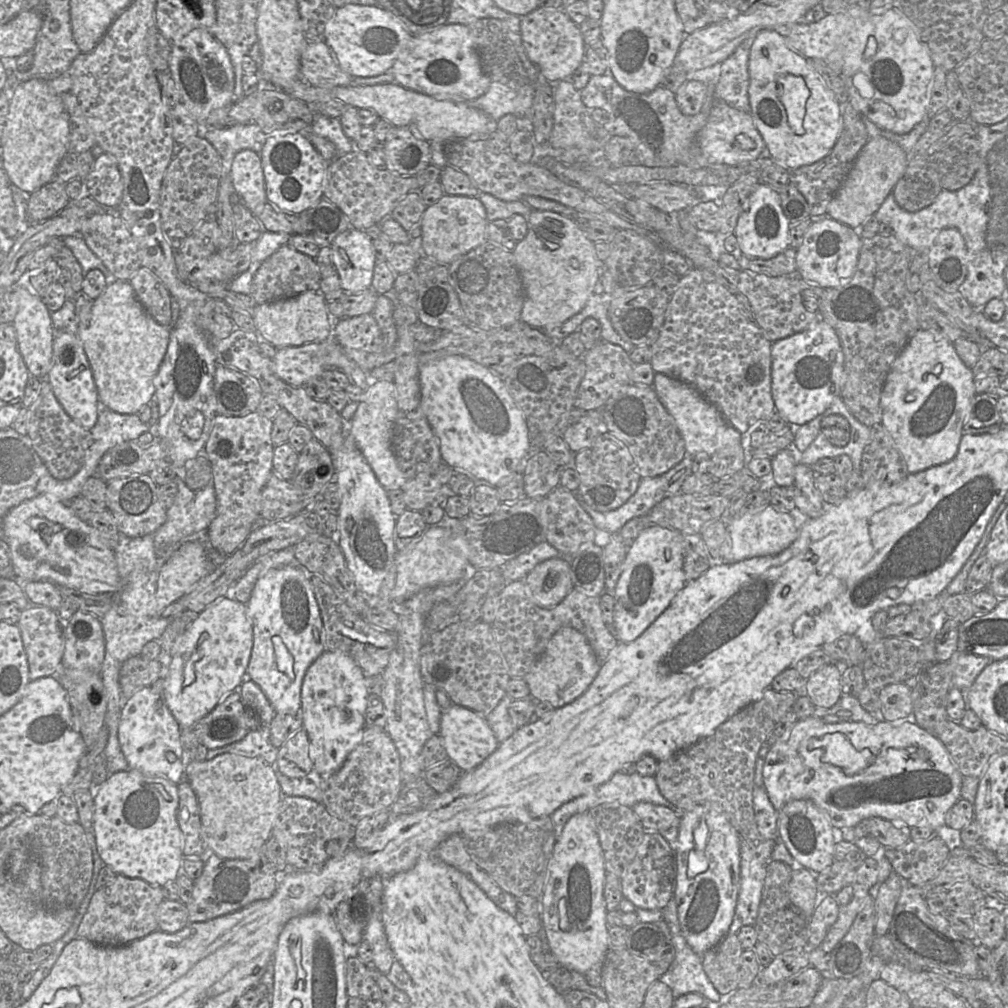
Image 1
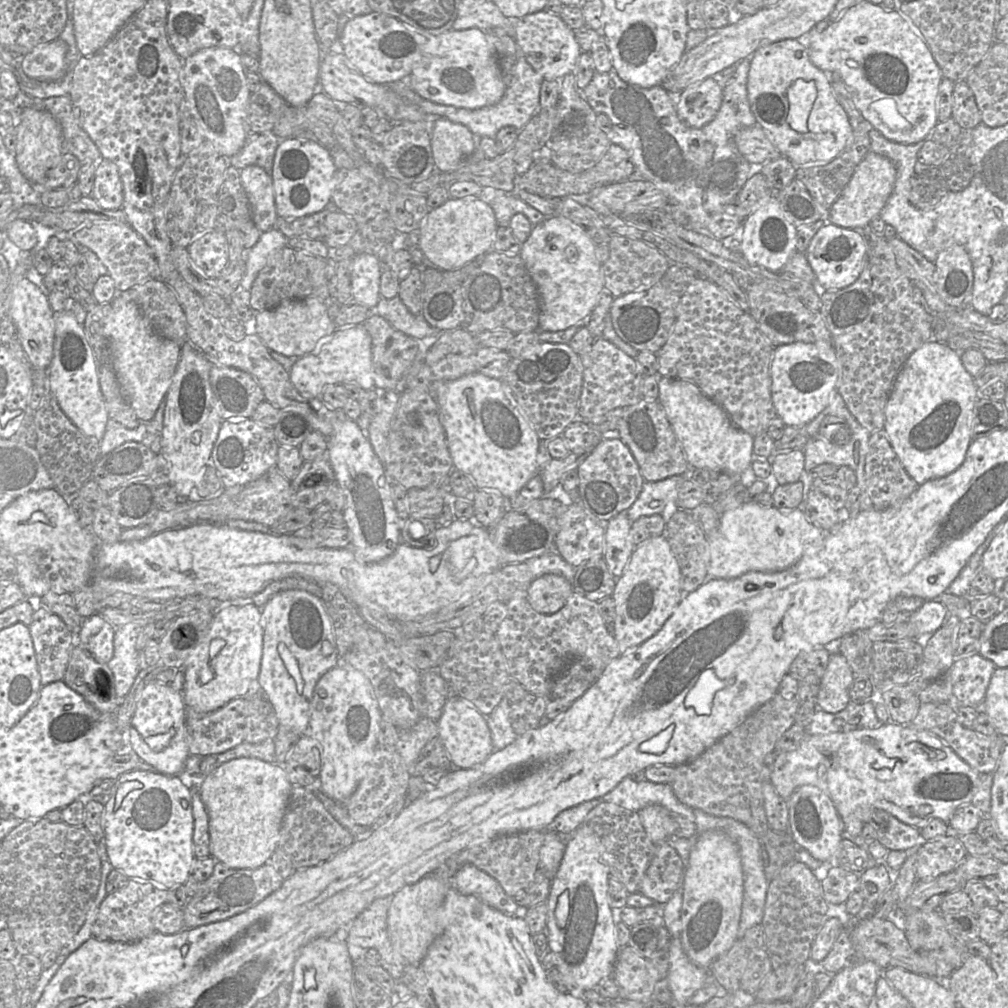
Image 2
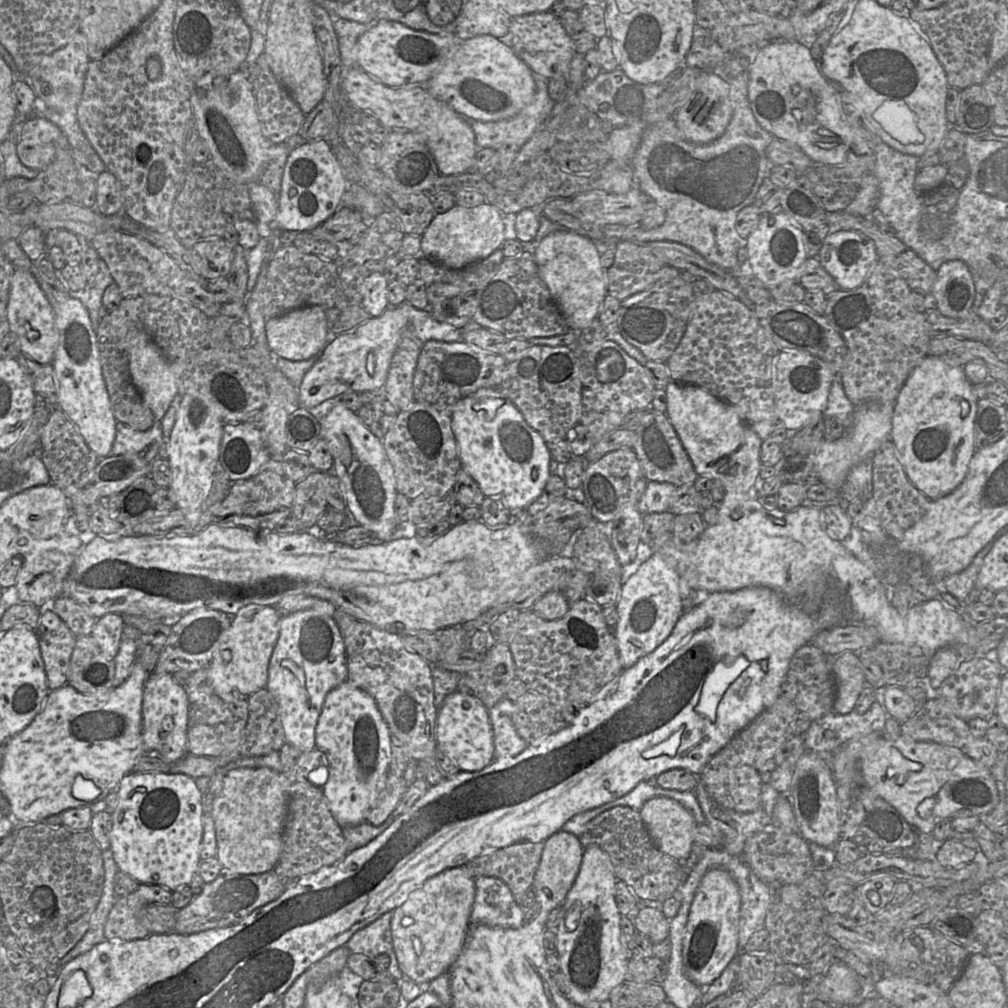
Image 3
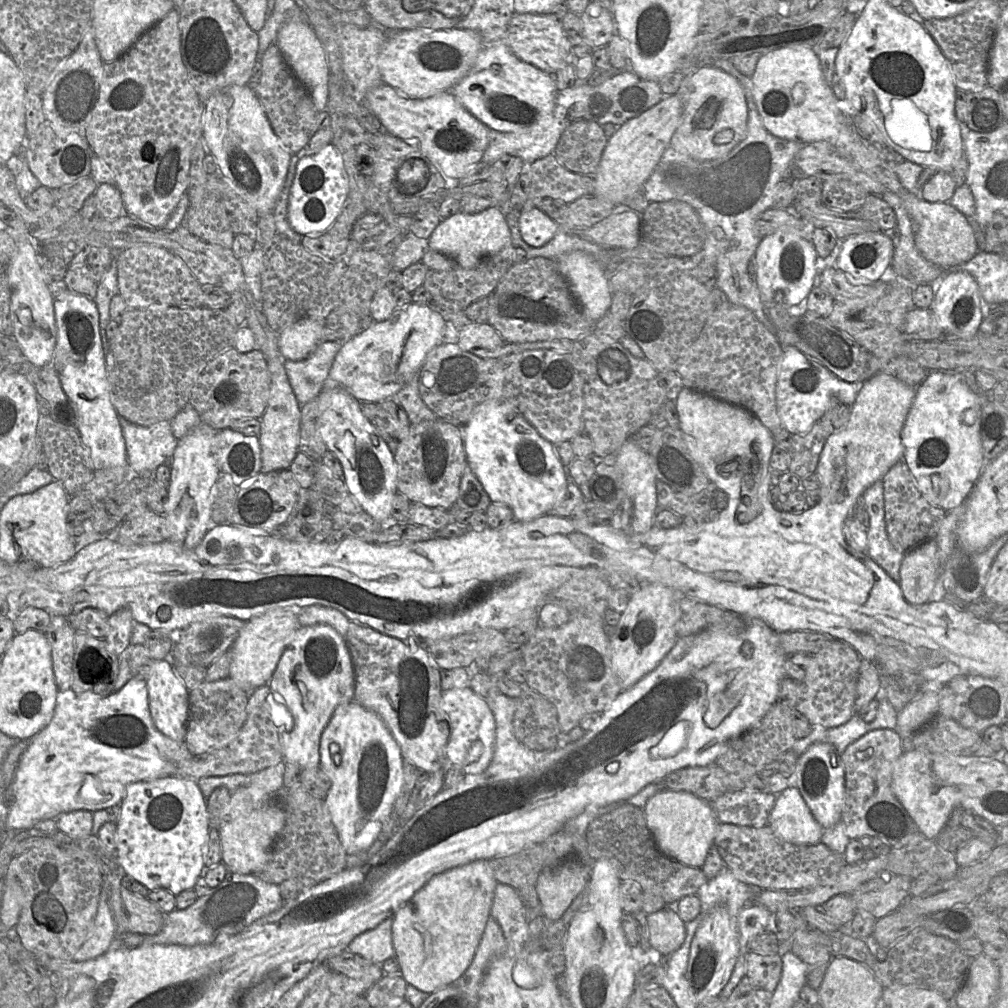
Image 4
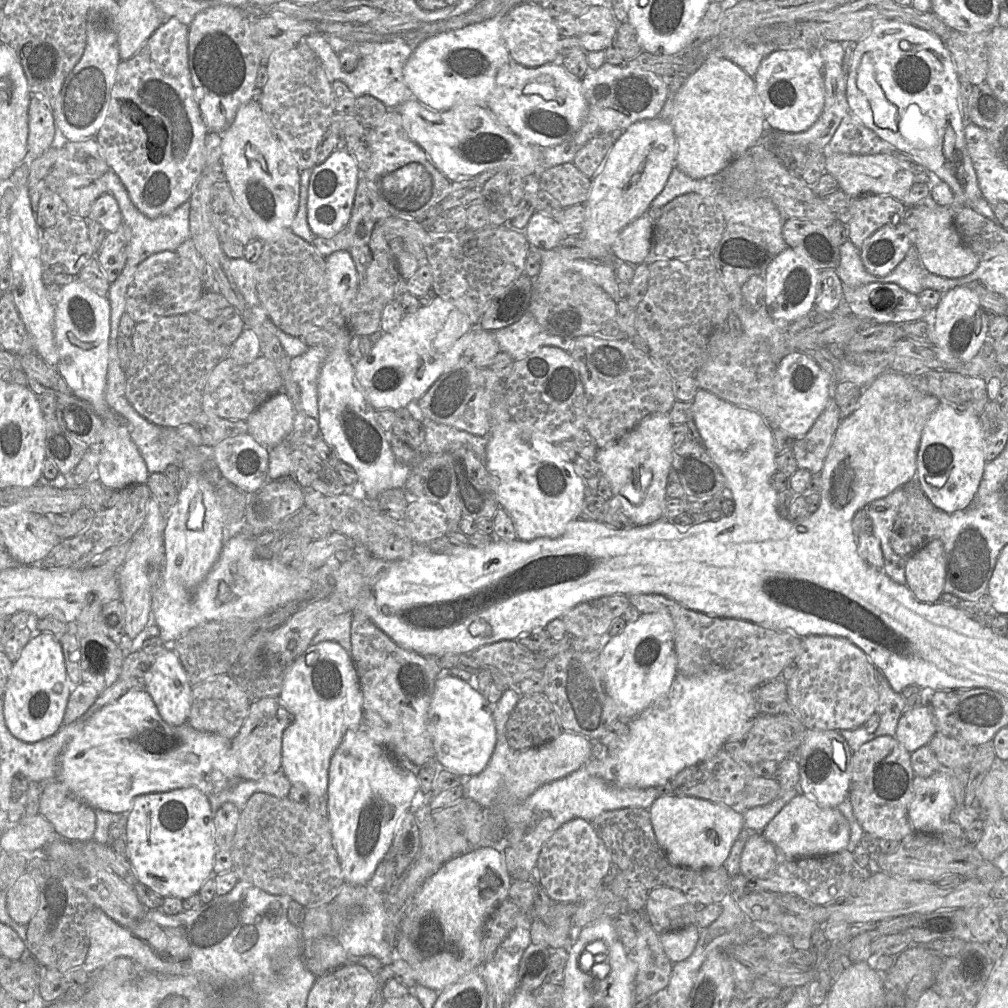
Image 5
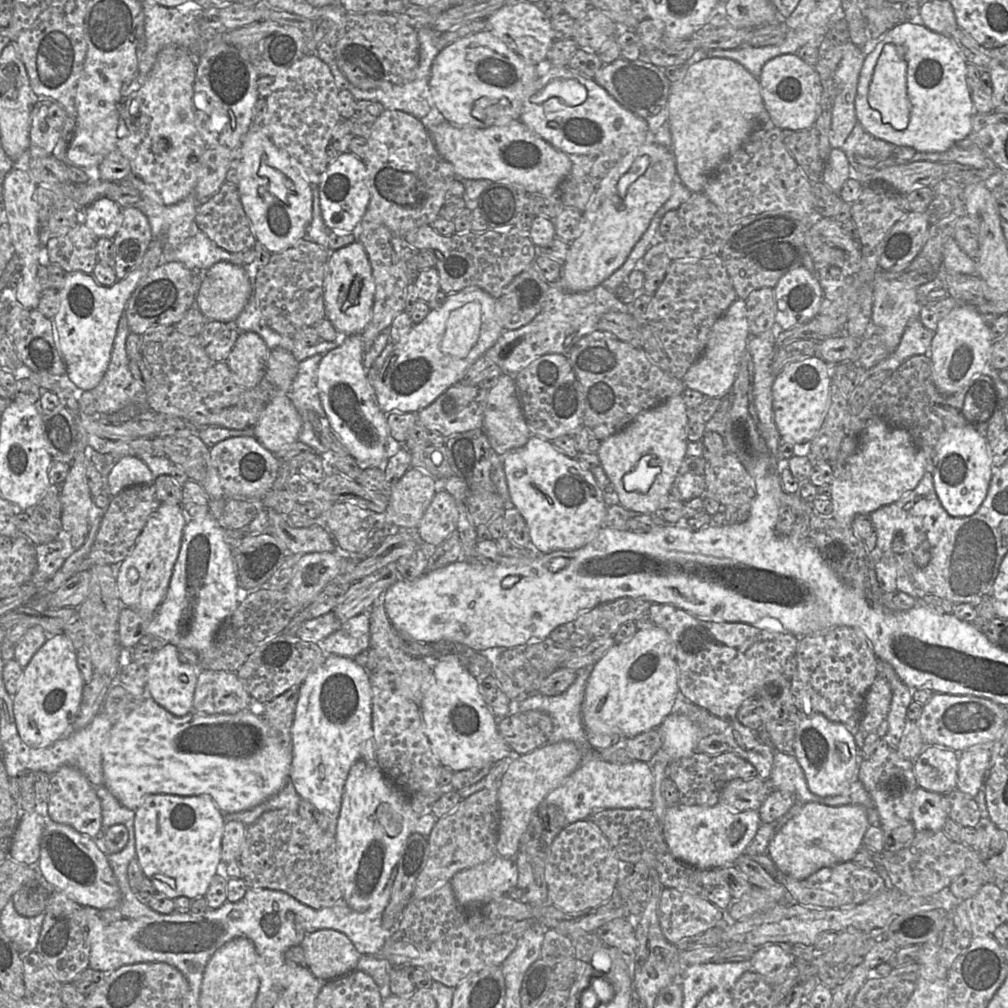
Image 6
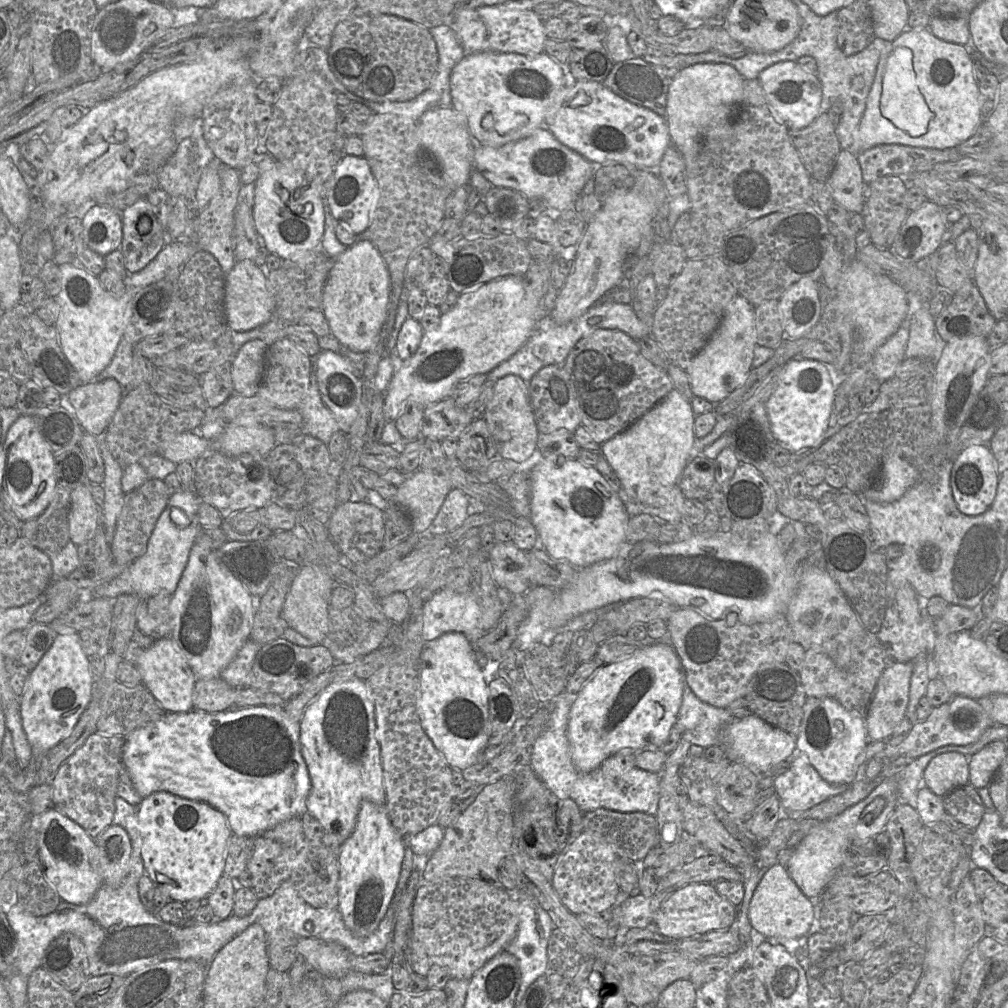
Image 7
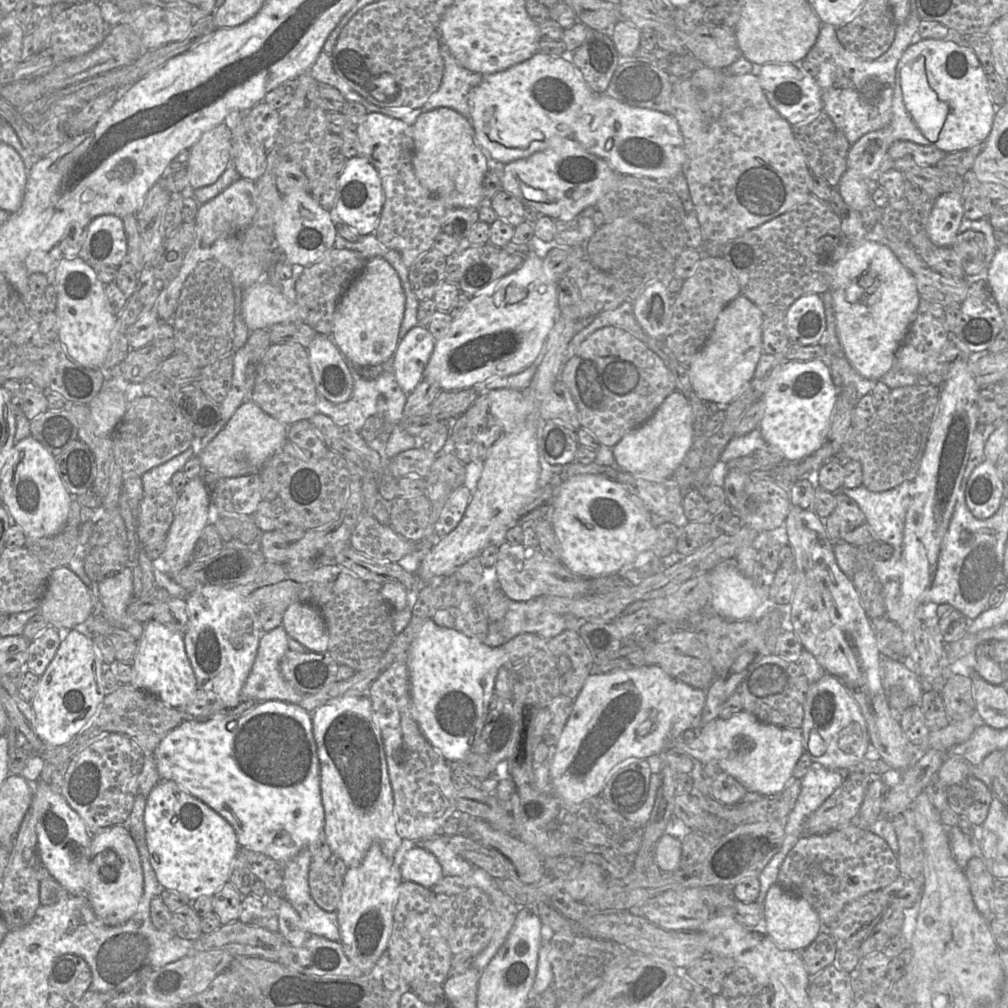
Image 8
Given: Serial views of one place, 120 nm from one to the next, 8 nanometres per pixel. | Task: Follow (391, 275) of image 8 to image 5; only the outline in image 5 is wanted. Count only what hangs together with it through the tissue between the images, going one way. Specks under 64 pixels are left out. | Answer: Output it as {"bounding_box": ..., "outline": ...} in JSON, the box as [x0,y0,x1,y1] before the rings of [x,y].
{"bounding_box":[326,250,359,307],"outline":[[[348,250],[334,252],[326,258],[329,295],[338,307],[348,306],[356,297],[359,275]]]}

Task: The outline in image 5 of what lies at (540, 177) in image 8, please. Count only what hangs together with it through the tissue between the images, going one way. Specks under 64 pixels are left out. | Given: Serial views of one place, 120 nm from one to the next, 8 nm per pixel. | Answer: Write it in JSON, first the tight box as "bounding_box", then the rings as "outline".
{"bounding_box":[398,99,541,182],"outline":[[[411,99],[398,107],[402,124],[409,137],[417,143],[428,155],[434,166],[451,182],[473,179],[486,171],[511,171],[520,174],[523,178],[529,175],[538,175],[541,171],[539,148],[524,142],[511,132],[485,105],[458,104],[440,111],[416,99]]]}

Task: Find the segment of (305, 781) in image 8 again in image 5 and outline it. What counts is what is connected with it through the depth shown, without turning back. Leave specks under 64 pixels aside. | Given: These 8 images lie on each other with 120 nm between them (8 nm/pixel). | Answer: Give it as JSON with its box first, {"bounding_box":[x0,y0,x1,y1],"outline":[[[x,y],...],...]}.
{"bounding_box":[59,688,238,814],"outline":[[[145,688],[129,689],[115,702],[88,717],[81,730],[67,744],[60,764],[59,780],[92,809],[127,814],[135,797],[153,792],[196,787],[205,795],[219,793],[238,779],[238,760],[230,740],[198,731],[187,722],[180,726],[166,723]]]}

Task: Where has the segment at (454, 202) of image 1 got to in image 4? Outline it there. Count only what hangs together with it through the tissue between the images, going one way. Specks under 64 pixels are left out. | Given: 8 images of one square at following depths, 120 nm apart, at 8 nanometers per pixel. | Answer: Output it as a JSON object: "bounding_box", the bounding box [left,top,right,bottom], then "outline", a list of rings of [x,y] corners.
{"bounding_box":[428,207,511,269],"outline":[[[489,207],[478,214],[460,211],[442,220],[428,239],[428,249],[452,258],[464,269],[471,269],[511,244],[510,238],[509,226],[501,210],[498,207]]]}

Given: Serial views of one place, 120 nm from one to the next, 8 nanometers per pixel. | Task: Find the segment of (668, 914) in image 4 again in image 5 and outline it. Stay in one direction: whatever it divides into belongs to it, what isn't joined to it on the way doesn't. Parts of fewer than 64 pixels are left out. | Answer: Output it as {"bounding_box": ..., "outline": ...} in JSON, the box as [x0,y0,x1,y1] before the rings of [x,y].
{"bounding_box":[659,925,699,963],"outline":[[[696,925],[659,934],[664,951],[673,963],[685,960],[691,955],[697,944],[698,936],[699,928]]]}

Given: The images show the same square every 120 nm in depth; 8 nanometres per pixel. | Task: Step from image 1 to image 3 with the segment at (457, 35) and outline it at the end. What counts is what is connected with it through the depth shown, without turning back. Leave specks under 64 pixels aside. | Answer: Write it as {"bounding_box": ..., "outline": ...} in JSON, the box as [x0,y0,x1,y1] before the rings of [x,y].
{"bounding_box":[426,34,536,121],"outline":[[[487,34],[465,40],[457,37],[446,63],[426,85],[436,99],[446,102],[459,114],[480,121],[497,121],[516,116],[533,100],[536,91],[532,70],[514,52],[507,40],[499,40]]]}

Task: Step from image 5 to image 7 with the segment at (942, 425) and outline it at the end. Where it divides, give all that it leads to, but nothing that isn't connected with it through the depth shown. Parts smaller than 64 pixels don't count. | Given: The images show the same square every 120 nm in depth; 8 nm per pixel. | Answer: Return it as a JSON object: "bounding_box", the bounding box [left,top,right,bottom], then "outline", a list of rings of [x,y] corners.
{"bounding_box":[950,444,1000,516],"outline":[[[973,444],[959,451],[952,460],[950,485],[959,510],[968,516],[986,512],[993,504],[1000,473],[989,445]]]}

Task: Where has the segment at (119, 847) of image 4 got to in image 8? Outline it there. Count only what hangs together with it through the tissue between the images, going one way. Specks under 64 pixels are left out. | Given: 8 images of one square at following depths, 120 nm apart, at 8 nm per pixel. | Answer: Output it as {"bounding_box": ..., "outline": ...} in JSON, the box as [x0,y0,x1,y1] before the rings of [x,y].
{"bounding_box":[144,779,239,901],"outline":[[[161,779],[147,797],[144,825],[150,863],[163,889],[178,892],[190,901],[213,897],[229,881],[239,844],[233,827],[201,800],[182,790],[175,782]]]}

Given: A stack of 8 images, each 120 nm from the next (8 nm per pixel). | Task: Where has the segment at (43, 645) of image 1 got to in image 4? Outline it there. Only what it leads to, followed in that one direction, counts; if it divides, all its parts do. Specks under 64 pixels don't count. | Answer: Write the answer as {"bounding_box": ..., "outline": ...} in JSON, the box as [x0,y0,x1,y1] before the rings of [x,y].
{"bounding_box":[45,615,75,691],"outline":[[[51,615],[45,636],[51,646],[52,666],[58,691],[69,690],[75,649],[74,629],[66,617]]]}

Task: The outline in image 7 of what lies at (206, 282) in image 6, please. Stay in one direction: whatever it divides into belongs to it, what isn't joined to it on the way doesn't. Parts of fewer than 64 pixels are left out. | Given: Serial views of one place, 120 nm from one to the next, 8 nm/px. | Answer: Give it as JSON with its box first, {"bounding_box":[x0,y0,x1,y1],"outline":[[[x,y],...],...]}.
{"bounding_box":[224,260,274,332],"outline":[[[251,260],[236,262],[234,267],[225,275],[224,310],[228,327],[234,332],[243,332],[257,328],[272,316],[274,298],[267,288],[264,266],[258,266]]]}

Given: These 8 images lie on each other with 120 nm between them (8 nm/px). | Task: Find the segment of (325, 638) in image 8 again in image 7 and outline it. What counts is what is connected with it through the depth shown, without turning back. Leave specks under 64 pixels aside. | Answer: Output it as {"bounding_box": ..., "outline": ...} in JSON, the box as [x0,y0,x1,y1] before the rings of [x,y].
{"bounding_box":[280,564,333,644],"outline":[[[312,564],[301,566],[290,584],[280,615],[288,627],[317,644],[322,643],[329,632],[329,599],[333,584],[333,579],[323,568]]]}

